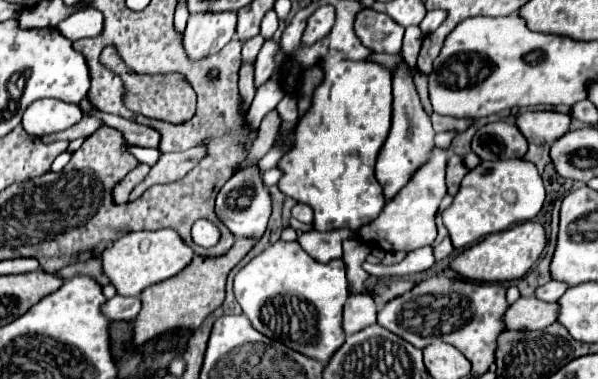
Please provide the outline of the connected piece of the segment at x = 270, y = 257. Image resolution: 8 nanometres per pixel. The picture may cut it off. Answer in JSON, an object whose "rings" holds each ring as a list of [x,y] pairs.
{"rings":[[[280,239],[244,265],[234,277],[234,297],[256,331],[318,361],[326,363],[330,353],[346,339],[340,327],[342,307],[348,299],[344,261],[320,263],[298,241]]]}

